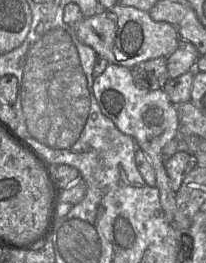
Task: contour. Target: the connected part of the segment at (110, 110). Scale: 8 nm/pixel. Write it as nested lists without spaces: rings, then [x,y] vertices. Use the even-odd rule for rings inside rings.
[[[108,64],[105,71],[94,79],[93,91],[102,113],[124,134],[132,137],[139,149],[148,157],[156,174],[156,188],[160,193],[160,204],[165,217],[173,222],[176,213],[176,192],[165,170],[162,149],[171,140],[178,138],[180,120],[176,106],[163,89],[139,88],[132,77],[132,70]]]

